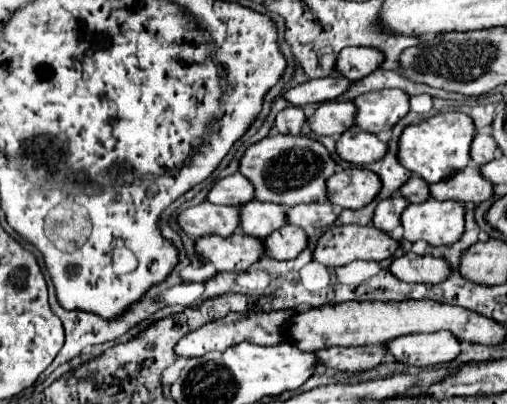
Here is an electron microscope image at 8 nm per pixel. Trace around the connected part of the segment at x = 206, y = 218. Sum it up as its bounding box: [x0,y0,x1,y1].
[177,201,239,239]

